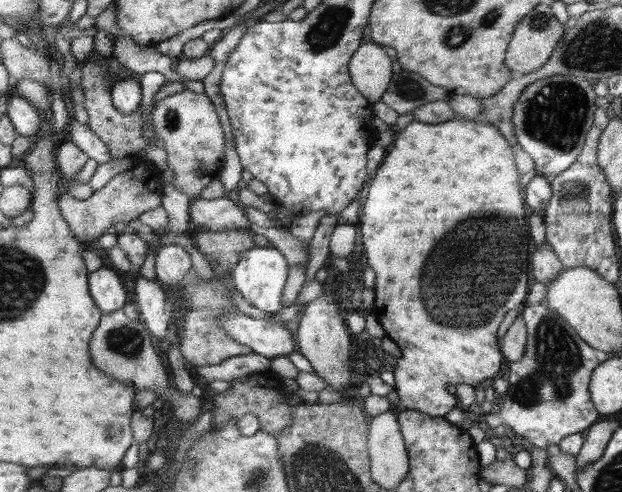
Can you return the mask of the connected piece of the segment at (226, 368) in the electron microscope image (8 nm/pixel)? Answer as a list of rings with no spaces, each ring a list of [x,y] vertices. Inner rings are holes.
[[[253,351],[248,355],[236,355],[226,358],[218,365],[200,365],[191,369],[209,382],[216,379],[233,381],[243,376],[270,370],[270,362],[270,358]]]

